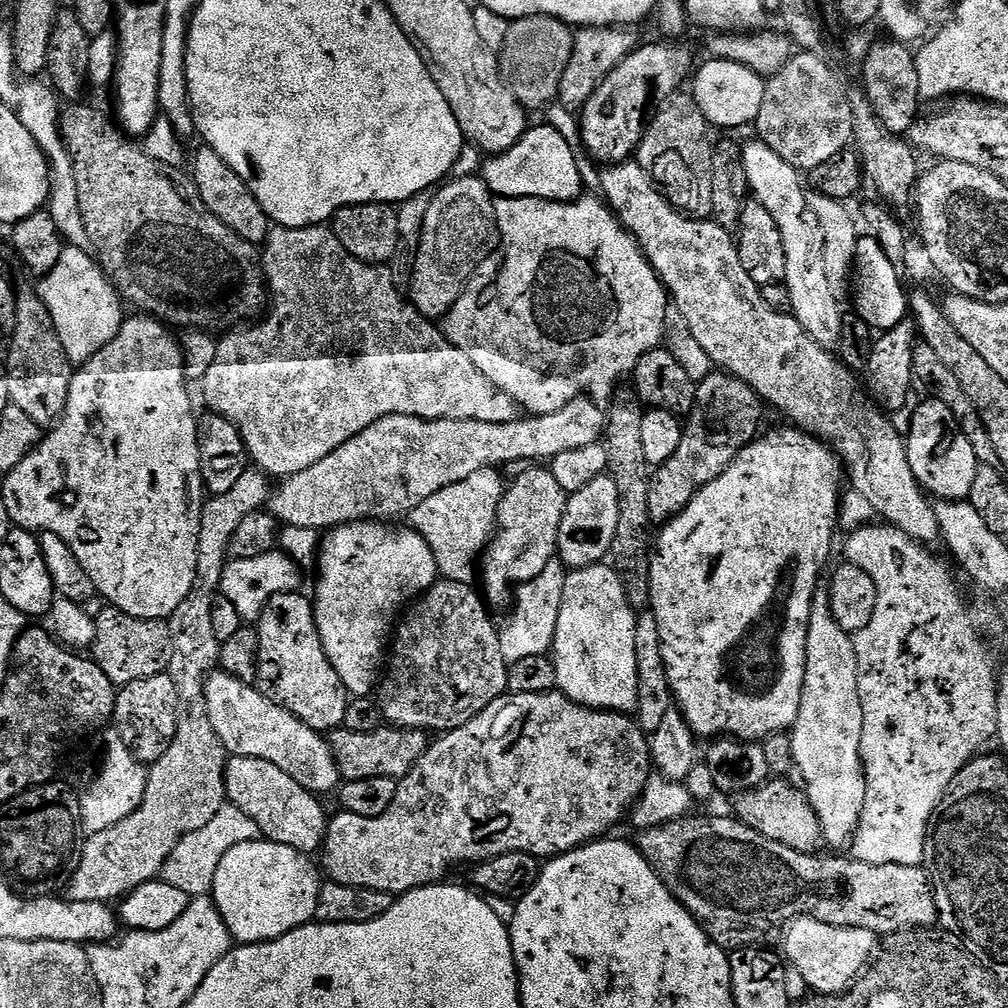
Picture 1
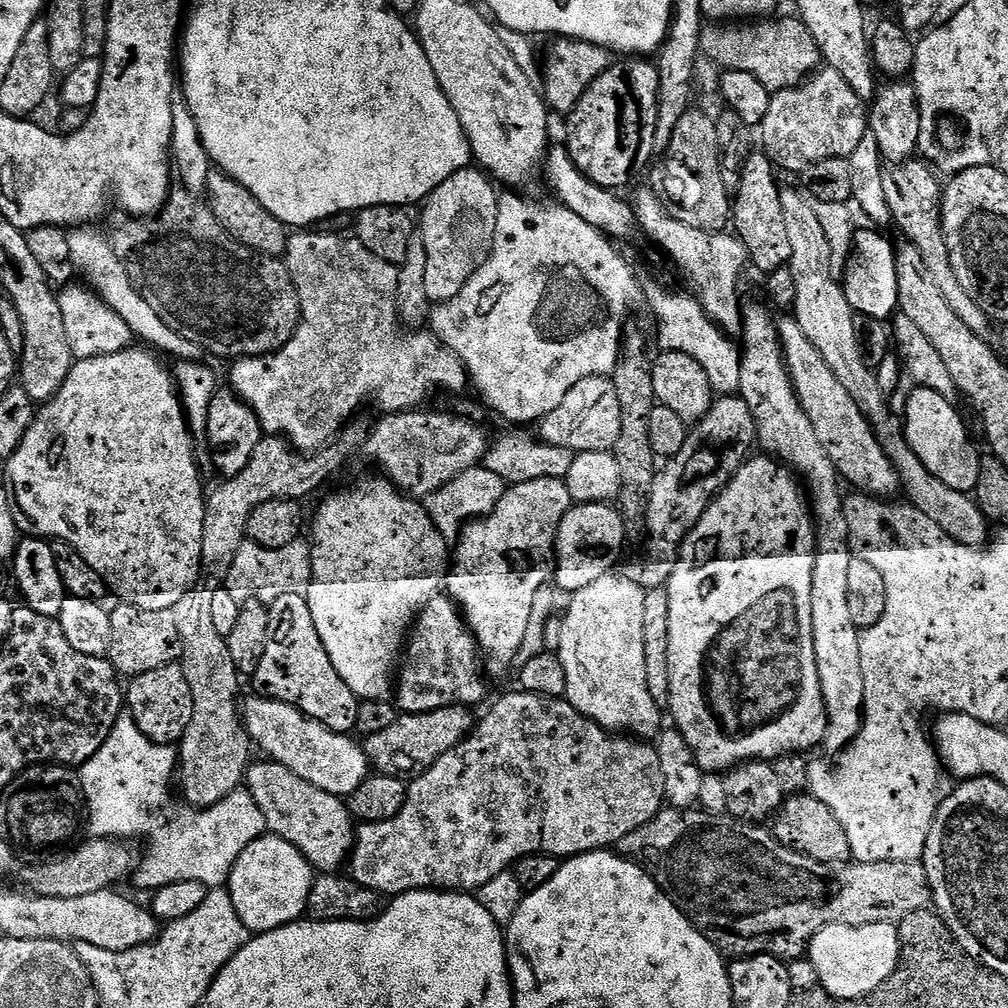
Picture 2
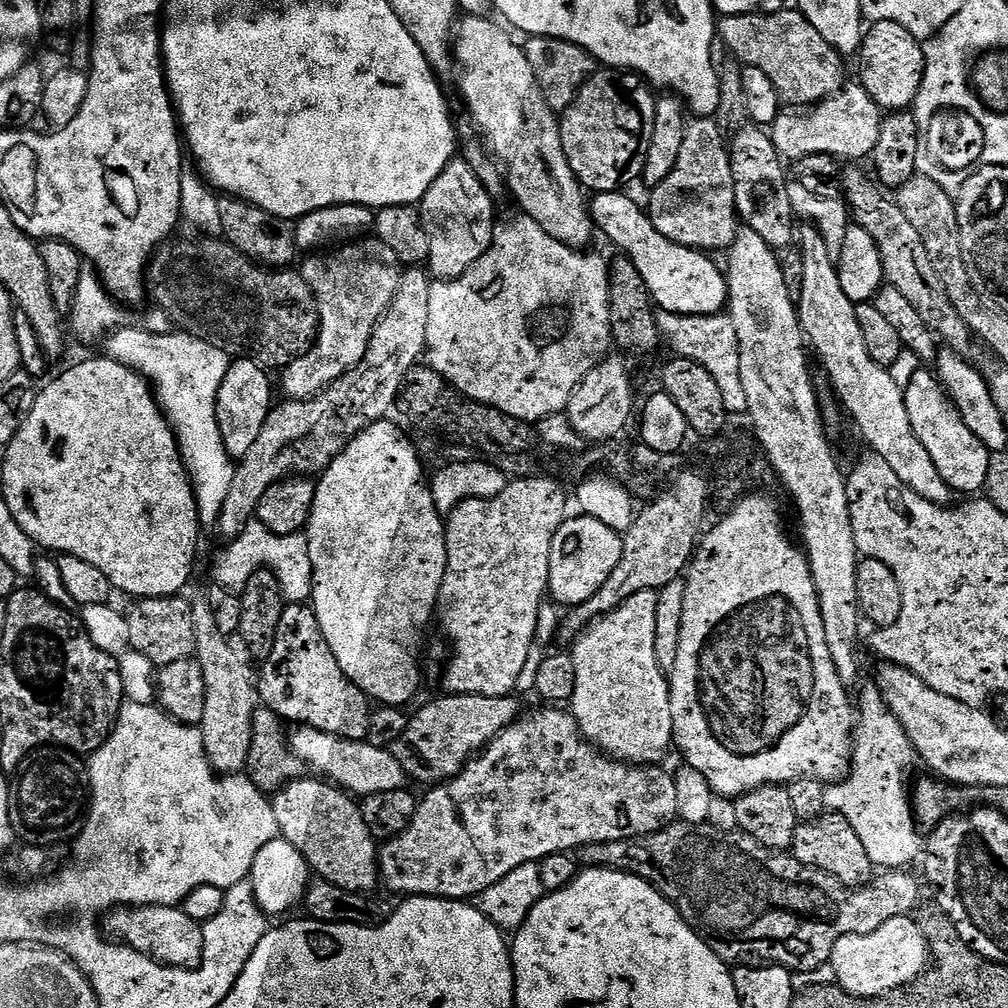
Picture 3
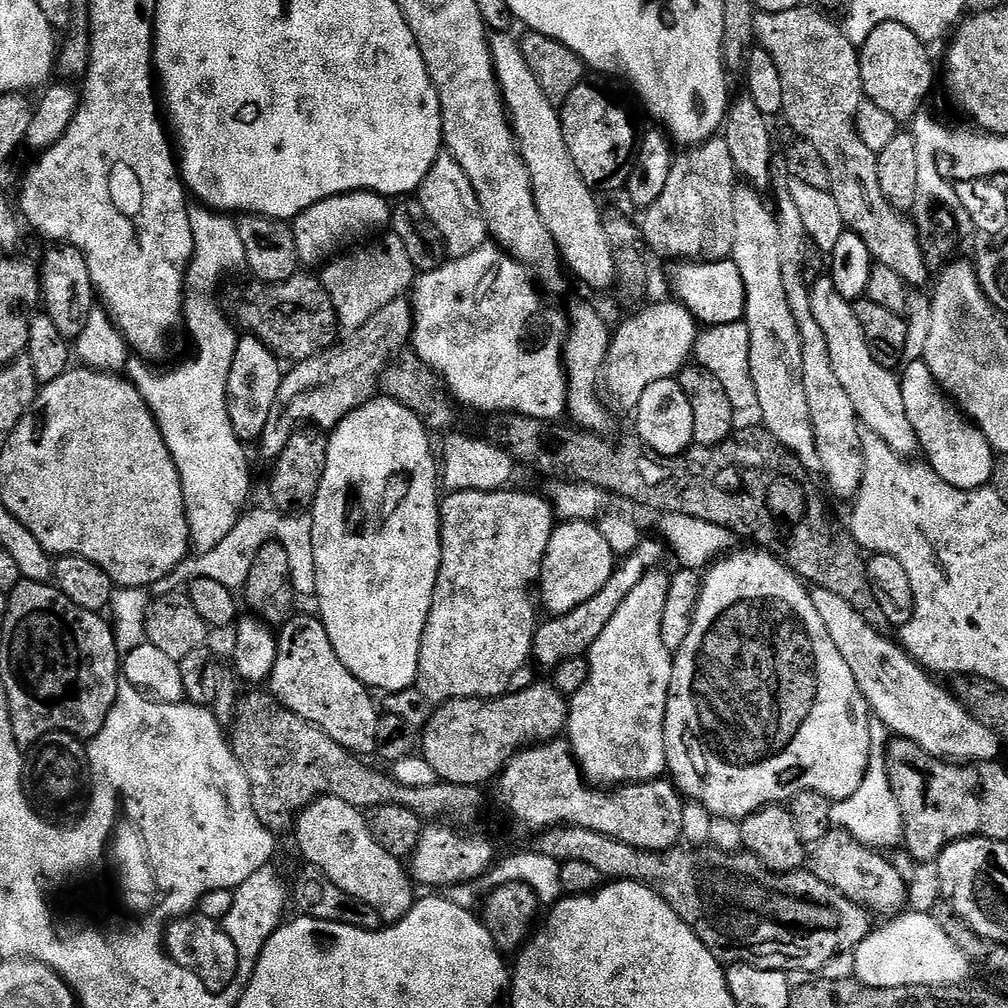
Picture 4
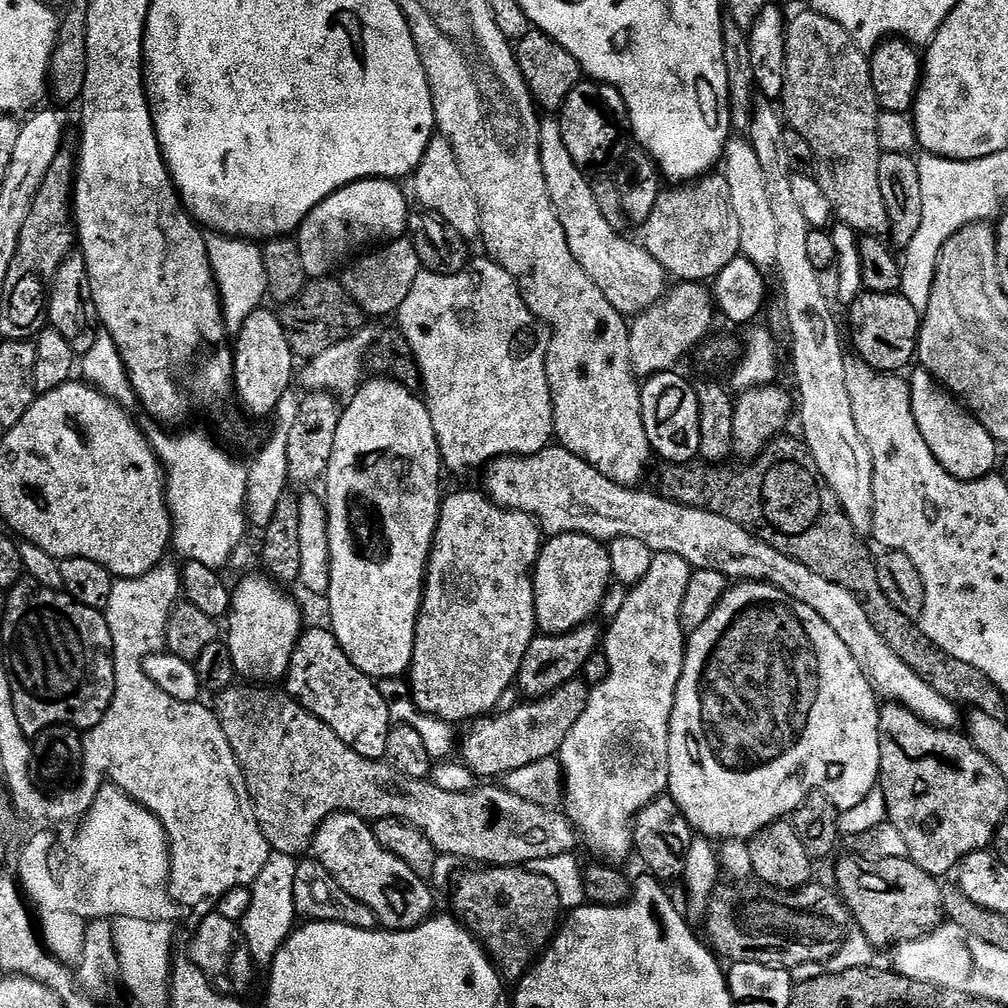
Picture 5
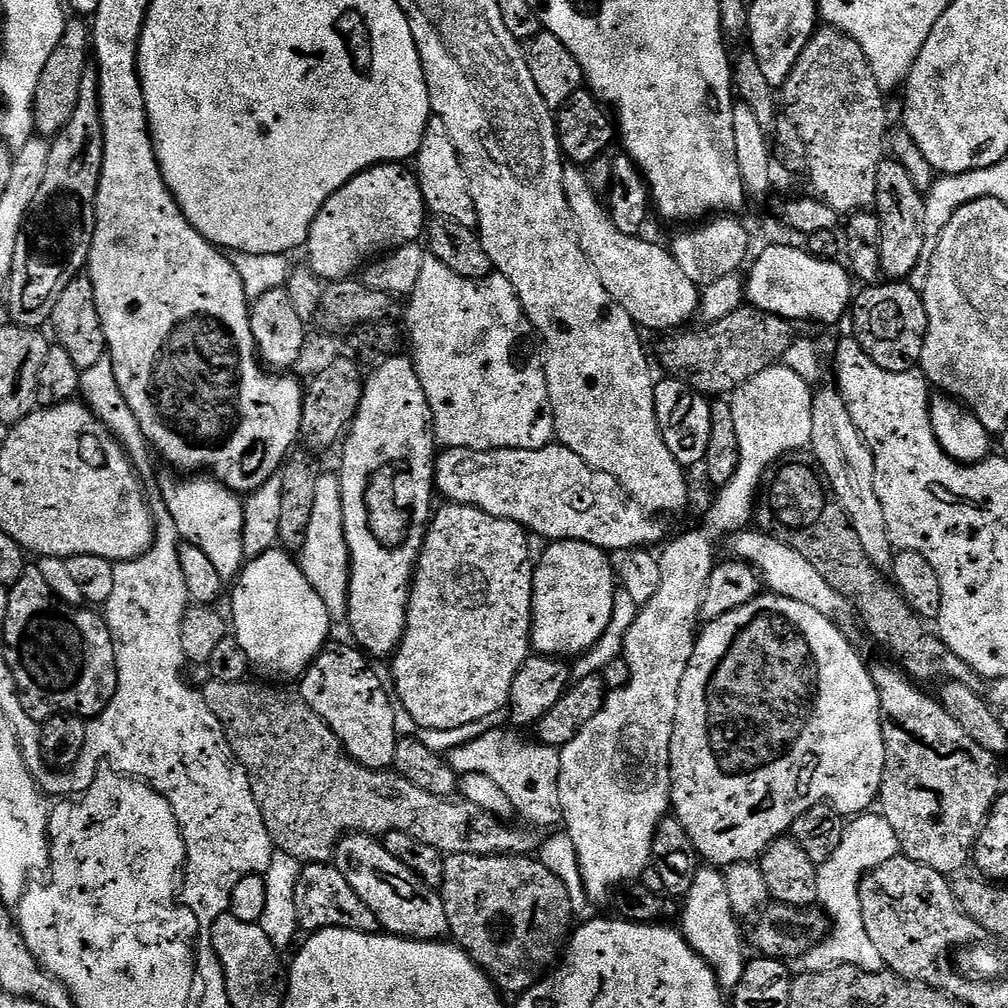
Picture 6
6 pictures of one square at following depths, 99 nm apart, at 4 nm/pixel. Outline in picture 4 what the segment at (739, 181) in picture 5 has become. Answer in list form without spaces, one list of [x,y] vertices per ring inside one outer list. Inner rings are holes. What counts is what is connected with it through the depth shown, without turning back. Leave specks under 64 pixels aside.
[[[751,186],[737,187],[734,194],[734,250],[731,260],[742,274],[746,286],[744,318],[750,336],[750,374],[758,396],[758,415],[786,450],[790,450],[804,468],[820,467],[818,446],[814,442],[814,426],[810,422],[810,406],[806,402],[806,386],[802,386],[802,338],[786,302],[782,287],[782,261],[779,257],[776,213],[764,205],[759,191]]]

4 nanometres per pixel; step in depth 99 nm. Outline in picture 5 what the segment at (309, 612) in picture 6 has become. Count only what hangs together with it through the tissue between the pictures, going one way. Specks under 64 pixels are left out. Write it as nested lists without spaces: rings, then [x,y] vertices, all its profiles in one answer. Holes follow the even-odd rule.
[[[260,574],[260,576],[246,577],[245,580],[242,581],[241,584],[237,586],[237,588],[234,588],[234,591],[232,592],[232,607],[226,617],[226,623],[228,623],[228,637],[226,637],[226,643],[228,645],[228,649],[230,650],[230,658],[236,667],[237,677],[243,678],[243,676],[245,676],[245,678],[248,679],[245,681],[255,682],[260,686],[272,686],[277,683],[275,680],[283,681],[285,677],[287,677],[288,667],[290,666],[290,658],[294,654],[296,643],[300,641],[300,634],[302,631],[302,623],[300,624],[300,608],[283,591],[287,592],[275,580],[269,578],[267,575]]]

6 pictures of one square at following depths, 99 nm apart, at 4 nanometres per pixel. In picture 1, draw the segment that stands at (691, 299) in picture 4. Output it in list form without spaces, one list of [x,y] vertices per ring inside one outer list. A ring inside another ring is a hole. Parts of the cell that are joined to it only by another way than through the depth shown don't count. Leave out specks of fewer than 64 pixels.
[[[548,124],[529,127],[509,151],[483,159],[478,175],[496,198],[528,197],[567,204],[583,193],[582,172],[571,144],[558,129]]]

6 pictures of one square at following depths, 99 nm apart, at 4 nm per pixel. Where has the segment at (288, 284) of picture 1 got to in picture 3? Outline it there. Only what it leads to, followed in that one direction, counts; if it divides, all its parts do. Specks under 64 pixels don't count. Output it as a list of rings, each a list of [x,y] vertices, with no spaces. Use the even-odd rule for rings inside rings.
[[[361,238],[355,242],[348,242],[335,250],[309,255],[305,260],[308,261],[304,265],[301,263],[298,271],[316,296],[316,313],[320,315],[320,326],[312,347],[283,369],[283,395],[289,400],[310,400],[313,396],[320,395],[336,380],[342,379],[349,370],[358,367],[374,334],[374,326],[378,326],[378,322],[392,305],[394,294],[398,294],[400,289],[402,265],[398,254],[394,254],[394,250],[386,242],[375,238]]]

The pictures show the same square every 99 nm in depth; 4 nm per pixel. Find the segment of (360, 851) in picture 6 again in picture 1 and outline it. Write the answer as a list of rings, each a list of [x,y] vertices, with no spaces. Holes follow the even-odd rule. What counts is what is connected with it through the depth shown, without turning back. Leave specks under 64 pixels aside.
[[[232,756],[224,768],[224,781],[228,791],[227,803],[253,820],[263,839],[305,854],[319,853],[323,849],[329,813],[324,813],[321,797],[298,786],[286,770],[278,770],[274,762],[266,762],[262,758]]]

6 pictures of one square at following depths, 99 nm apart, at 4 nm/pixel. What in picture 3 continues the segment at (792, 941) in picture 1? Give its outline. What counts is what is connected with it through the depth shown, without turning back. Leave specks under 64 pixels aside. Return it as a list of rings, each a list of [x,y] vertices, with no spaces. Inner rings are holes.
[[[911,915],[890,918],[870,934],[850,934],[838,938],[830,963],[837,971],[836,984],[851,996],[880,996],[908,984],[930,964],[930,944]]]

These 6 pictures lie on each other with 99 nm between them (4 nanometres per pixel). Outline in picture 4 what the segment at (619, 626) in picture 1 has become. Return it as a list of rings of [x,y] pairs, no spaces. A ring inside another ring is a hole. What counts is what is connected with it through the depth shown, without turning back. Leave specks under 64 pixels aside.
[[[664,570],[646,574],[646,578],[638,582],[637,588],[626,597],[622,606],[618,606],[618,614],[610,618],[606,630],[602,630],[598,642],[594,642],[588,652],[589,681],[570,696],[566,739],[572,745],[572,754],[589,785],[645,784],[648,780],[661,779],[668,772],[664,723],[674,653],[666,650],[666,642],[662,642],[662,612],[670,584],[669,573]]]

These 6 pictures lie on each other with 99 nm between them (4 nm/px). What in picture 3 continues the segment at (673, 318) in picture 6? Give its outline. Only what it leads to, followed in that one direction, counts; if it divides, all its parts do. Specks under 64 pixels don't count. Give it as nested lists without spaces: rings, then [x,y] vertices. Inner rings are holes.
[[[464,16],[454,29],[454,64],[457,69],[460,67],[460,96],[477,130],[484,135],[487,151],[498,161],[506,177],[507,191],[512,191],[520,207],[517,209],[523,215],[534,218],[534,222],[538,222],[550,238],[571,248],[587,249],[594,240],[589,201],[584,200],[585,189],[577,182],[574,170],[570,170],[570,162],[566,162],[557,113],[546,106],[546,98],[542,98],[542,90],[534,78],[534,70],[530,70],[523,47],[512,41],[513,33],[503,23],[495,24],[494,21],[487,16]]]

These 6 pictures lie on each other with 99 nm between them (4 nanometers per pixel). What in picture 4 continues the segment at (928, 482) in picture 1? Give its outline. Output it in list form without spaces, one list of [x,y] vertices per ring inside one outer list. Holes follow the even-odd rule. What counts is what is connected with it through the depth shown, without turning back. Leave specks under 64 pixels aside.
[[[909,360],[903,365],[899,373],[900,389],[902,390],[902,403],[906,406],[906,415],[910,417],[910,426],[914,426],[914,434],[920,443],[919,451],[924,452],[923,459],[928,467],[932,468],[950,486],[958,490],[974,490],[985,487],[992,479],[992,468],[997,457],[992,451],[990,442],[978,430],[975,424],[956,407],[951,396],[940,387],[940,383],[930,374],[930,366],[923,360]]]

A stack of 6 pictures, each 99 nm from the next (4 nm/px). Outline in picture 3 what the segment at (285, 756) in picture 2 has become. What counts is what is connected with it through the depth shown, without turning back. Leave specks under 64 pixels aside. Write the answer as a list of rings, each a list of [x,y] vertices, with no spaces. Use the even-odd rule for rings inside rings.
[[[293,727],[290,747],[293,754],[313,773],[356,798],[378,794],[382,790],[398,790],[409,783],[409,776],[387,748],[379,748],[363,740],[342,740],[334,734],[326,734],[317,728]],[[294,729],[294,730],[293,730]],[[321,772],[321,773],[320,773]]]

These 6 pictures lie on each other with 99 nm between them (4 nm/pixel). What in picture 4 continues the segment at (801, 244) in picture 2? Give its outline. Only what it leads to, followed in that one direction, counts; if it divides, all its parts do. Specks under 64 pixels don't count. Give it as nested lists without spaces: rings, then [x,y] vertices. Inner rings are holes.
[[[824,274],[821,280],[811,281],[810,310],[814,310],[814,319],[818,321],[818,326],[822,326],[822,334],[826,334],[834,374],[838,382],[842,382],[850,402],[854,402],[856,417],[860,419],[861,425],[867,431],[878,434],[878,438],[882,438],[882,442],[886,442],[886,446],[890,446],[890,450],[899,456],[915,457],[920,443],[914,434],[914,426],[910,426],[906,406],[902,403],[899,375],[893,369],[883,368],[874,362],[874,354],[870,354],[866,334],[862,334],[853,301],[838,294],[831,275]]]

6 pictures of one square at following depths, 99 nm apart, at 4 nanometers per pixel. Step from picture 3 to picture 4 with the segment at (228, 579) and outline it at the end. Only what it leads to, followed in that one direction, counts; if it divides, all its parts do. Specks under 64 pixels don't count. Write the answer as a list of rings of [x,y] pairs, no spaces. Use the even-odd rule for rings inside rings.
[[[252,508],[240,517],[240,521],[226,536],[209,552],[203,552],[195,558],[183,560],[174,571],[171,579],[191,582],[198,578],[211,578],[214,582],[233,590],[243,589],[247,582],[247,575],[261,547],[264,544],[276,541],[285,548],[289,555],[292,582],[301,597],[311,597],[316,590],[316,570],[314,568],[314,550],[312,549],[312,518],[308,514],[281,514],[279,511],[268,508]]]

